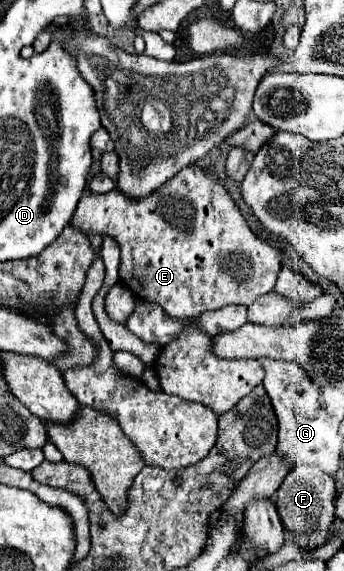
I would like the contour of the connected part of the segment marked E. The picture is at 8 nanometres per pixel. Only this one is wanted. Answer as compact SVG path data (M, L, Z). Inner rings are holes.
M196 164L182 168L176 176L166 180L160 190L144 198L128 198L120 188L106 194L84 192L70 226L86 236L106 234L114 238L120 246L122 284L126 284L138 300L154 302L162 306L170 318L178 320L194 320L204 312L218 310L228 304L250 306L258 296L276 286L276 278L282 268L282 252L260 240L248 228L244 216L230 198L228 188L214 174L214 170Z

